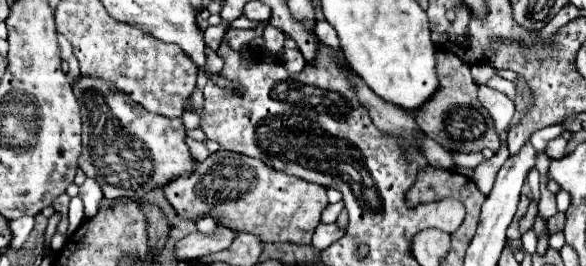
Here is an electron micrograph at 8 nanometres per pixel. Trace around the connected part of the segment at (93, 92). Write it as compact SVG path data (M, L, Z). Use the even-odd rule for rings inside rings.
M80 75L72 89L84 107L82 157L78 159L78 167L90 179L104 183L106 199L132 197L138 201L154 187L162 187L170 179L194 171L194 161L184 143L186 127L182 119L148 113L126 93L112 89L108 81L100 81L98 77Z

